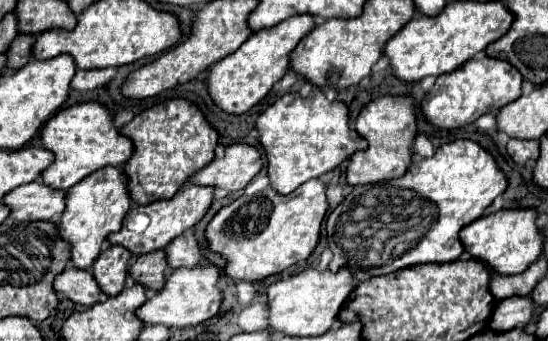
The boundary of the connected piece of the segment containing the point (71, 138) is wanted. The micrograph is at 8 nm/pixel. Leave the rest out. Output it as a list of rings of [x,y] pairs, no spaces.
[[[96,100],[74,104],[54,114],[42,128],[42,142],[44,148],[52,150],[56,156],[56,160],[42,172],[42,180],[56,190],[68,190],[104,166],[126,164],[134,154],[132,140],[120,134],[114,126],[112,112]]]

